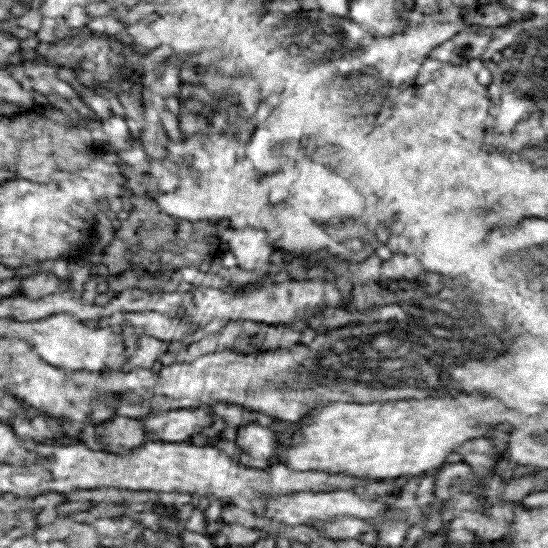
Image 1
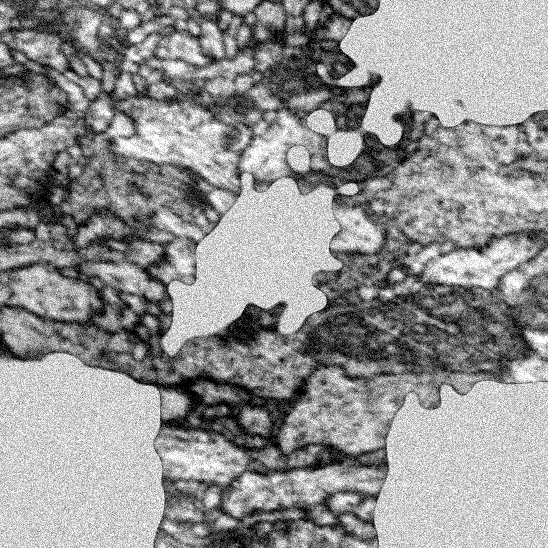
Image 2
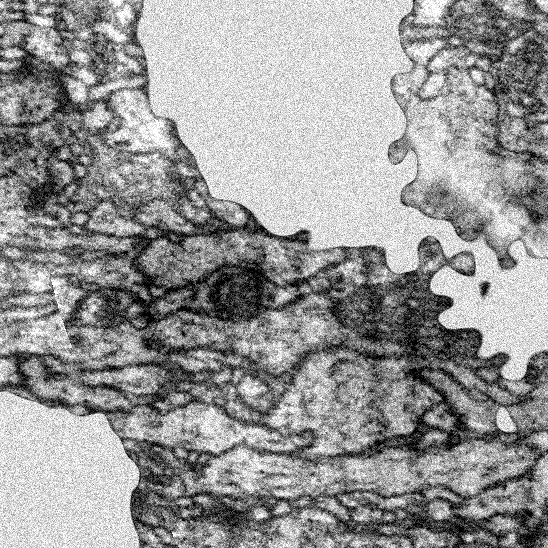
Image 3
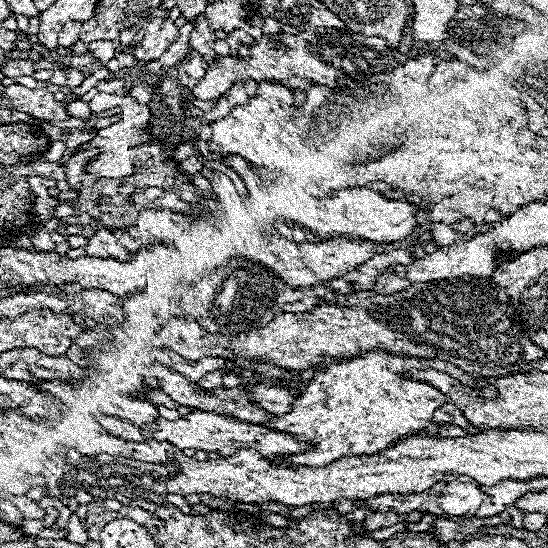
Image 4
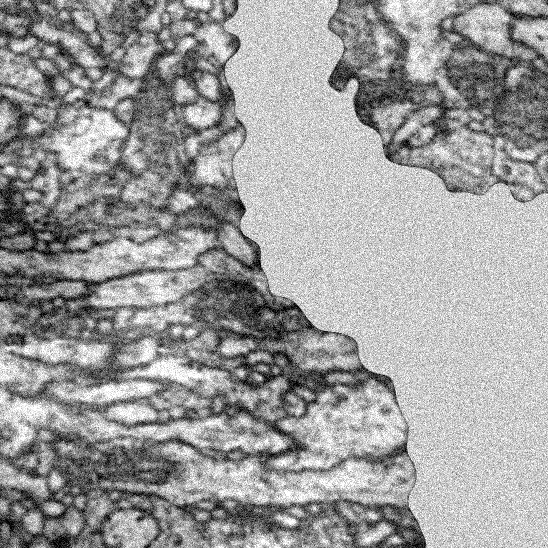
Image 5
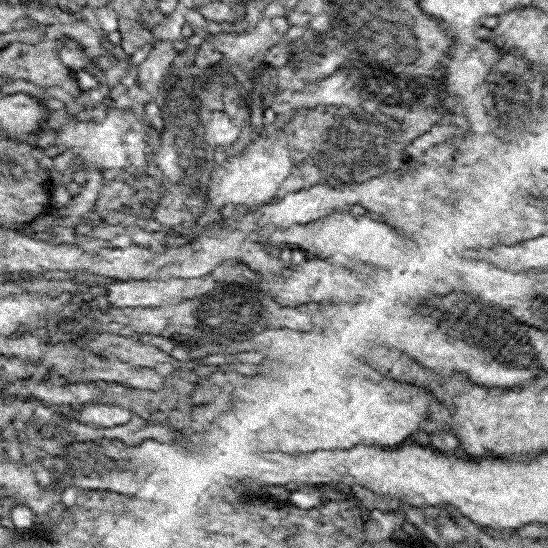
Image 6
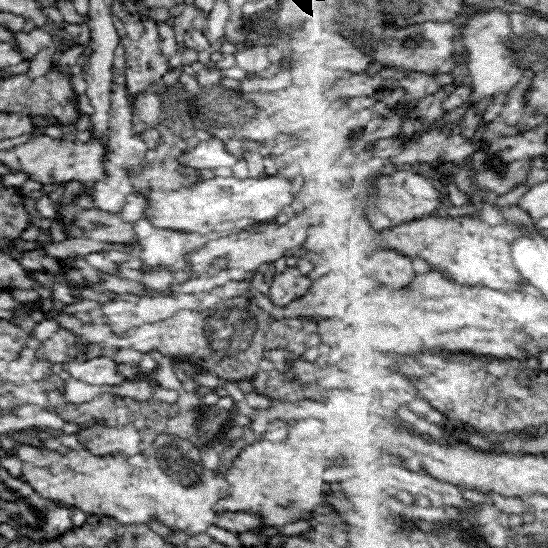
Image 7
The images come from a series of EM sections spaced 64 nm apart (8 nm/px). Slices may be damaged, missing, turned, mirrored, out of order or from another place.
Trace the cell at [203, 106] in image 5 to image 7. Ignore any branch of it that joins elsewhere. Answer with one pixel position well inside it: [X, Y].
[211, 155]

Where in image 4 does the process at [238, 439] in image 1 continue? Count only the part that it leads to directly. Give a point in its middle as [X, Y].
[274, 399]

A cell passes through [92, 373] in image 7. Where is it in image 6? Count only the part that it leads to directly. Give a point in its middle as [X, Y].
[135, 352]

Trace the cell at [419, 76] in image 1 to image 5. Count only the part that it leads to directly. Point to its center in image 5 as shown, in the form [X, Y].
[426, 134]

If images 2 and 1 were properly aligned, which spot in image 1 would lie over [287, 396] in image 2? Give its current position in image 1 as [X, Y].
[291, 418]

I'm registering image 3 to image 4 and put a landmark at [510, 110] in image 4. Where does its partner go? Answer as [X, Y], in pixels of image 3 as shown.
[482, 121]

